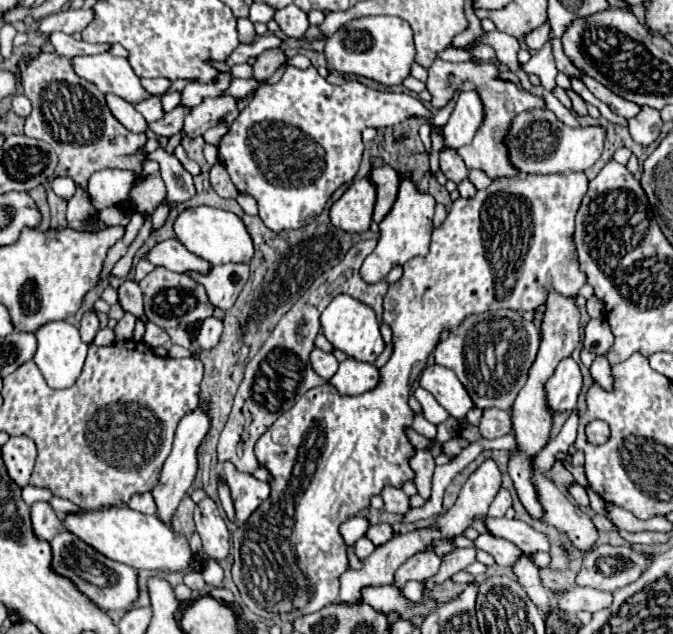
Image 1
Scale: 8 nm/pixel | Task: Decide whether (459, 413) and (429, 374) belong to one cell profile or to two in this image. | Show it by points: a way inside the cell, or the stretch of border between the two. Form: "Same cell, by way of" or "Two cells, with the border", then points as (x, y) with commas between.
Same cell, by way of (457, 411), (448, 384)

